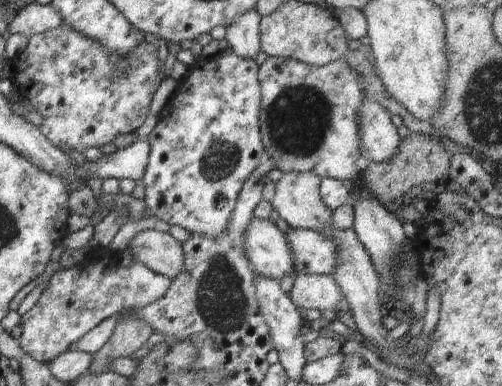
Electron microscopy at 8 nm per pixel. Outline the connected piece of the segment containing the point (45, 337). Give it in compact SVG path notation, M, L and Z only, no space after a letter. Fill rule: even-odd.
M104 247L89 248L84 260L55 272L36 306L21 316L19 326L22 336L17 344L33 360L49 363L110 316L154 303L171 285L170 279L156 274L138 260L133 259L130 266L121 267L118 254Z

